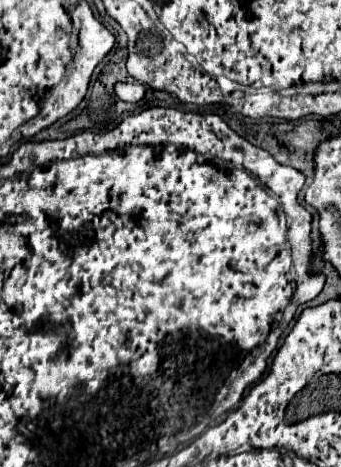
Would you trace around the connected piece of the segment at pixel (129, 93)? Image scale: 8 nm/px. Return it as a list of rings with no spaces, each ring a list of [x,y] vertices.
[[[117,83],[115,85],[115,95],[121,101],[129,101],[129,103],[137,103],[145,97],[145,87],[141,83]]]

